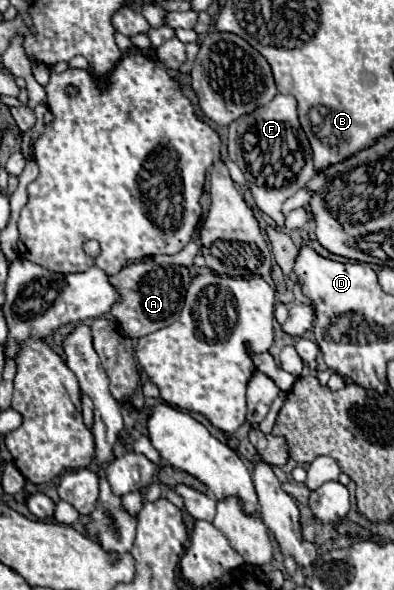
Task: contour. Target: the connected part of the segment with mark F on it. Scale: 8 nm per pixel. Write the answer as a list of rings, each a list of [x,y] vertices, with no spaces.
[[[278,93],[268,105],[258,107],[252,115],[244,115],[236,125],[228,127],[228,155],[242,169],[256,205],[270,215],[278,227],[284,227],[284,201],[302,189],[316,173],[310,143],[298,121],[296,99]]]

